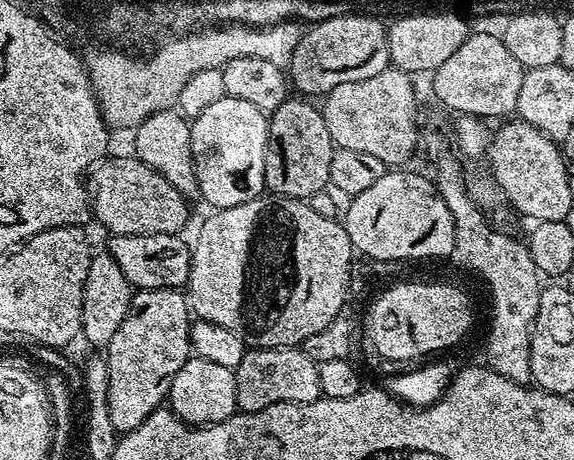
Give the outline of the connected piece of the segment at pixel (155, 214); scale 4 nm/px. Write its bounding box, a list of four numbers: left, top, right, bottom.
[89,154,189,236]

